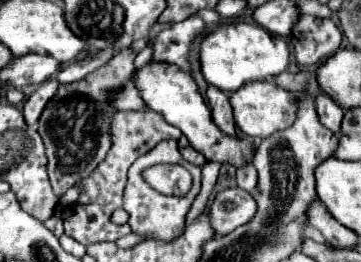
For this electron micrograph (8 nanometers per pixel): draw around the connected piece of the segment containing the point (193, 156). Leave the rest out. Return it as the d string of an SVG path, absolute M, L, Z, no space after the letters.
M182 136L182 138L178 140L178 148L180 148L180 154L184 156L186 162L196 164L196 166L204 166L204 164L206 164L206 158L204 158L198 150L194 150L194 148L190 146L190 142L186 140L186 136Z

